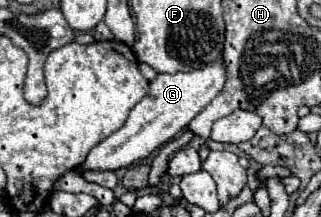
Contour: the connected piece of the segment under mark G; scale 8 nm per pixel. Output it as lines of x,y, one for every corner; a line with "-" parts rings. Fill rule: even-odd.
217,60
215,64
205,66
201,70
157,74
157,78
149,82
151,86
149,94
133,106
123,128
119,128
109,138
105,138
99,146
95,146
81,168
83,170
85,168
87,170
117,170
117,168
127,168
147,158
155,148
173,140
179,130
187,128
191,118
199,114
199,110
203,110
219,94
219,90
223,88
223,82
225,82
223,60

